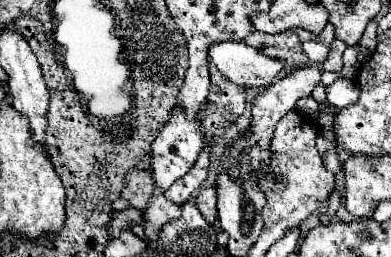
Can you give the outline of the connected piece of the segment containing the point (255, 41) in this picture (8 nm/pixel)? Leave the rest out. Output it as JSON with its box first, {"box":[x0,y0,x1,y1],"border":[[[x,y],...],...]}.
{"box":[243,23,335,73],"border":[[[327,23],[325,29],[319,35],[313,35],[313,33],[305,31],[305,29],[291,29],[291,31],[277,33],[277,35],[267,35],[267,33],[253,31],[243,41],[247,45],[259,49],[267,57],[282,59],[284,69],[290,73],[293,69],[301,69],[307,66],[309,62],[301,49],[301,41],[321,39],[323,43],[333,43],[333,39],[335,39],[333,31],[335,31],[335,27],[331,27],[331,23]]]}

